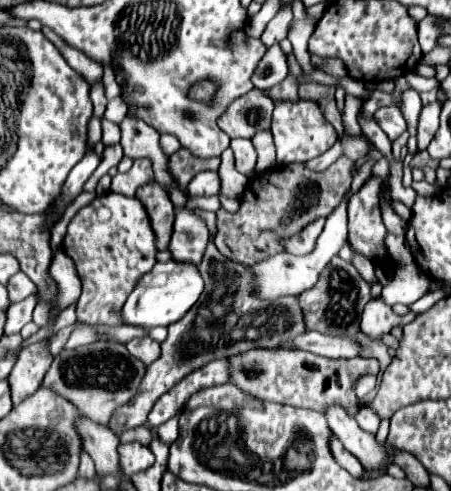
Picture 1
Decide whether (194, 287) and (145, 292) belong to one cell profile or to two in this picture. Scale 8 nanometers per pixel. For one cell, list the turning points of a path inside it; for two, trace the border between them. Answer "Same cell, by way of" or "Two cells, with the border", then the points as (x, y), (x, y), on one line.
Same cell, by way of (169, 303)

